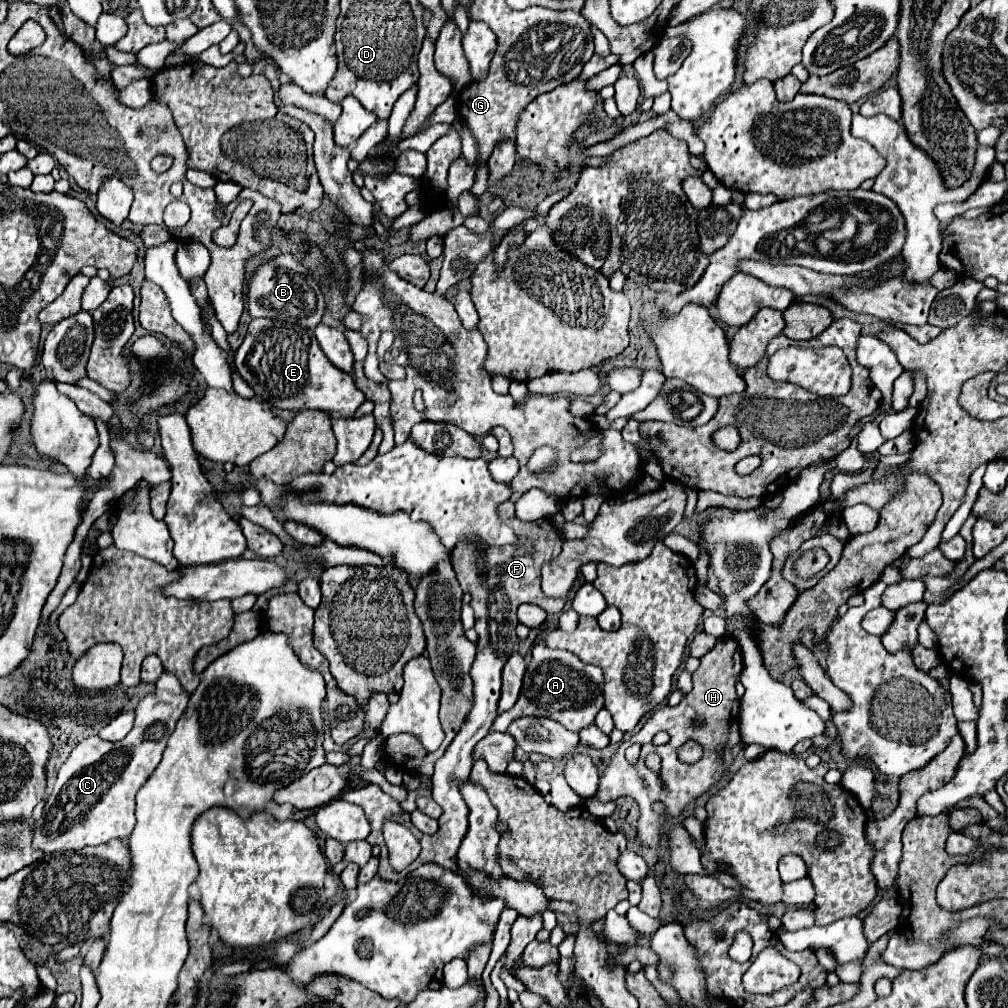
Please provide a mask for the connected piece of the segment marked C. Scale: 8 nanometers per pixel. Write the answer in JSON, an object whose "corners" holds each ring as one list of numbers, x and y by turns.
{"corners":[[163,672,161,678,155,682,155,690,147,694,137,704,137,716,133,730,119,742,105,742,99,736,89,736,81,740,69,758,61,764,57,770,57,780,53,794,45,802,41,818,35,822,33,830,33,848,43,852,59,852,59,850,81,850,85,846,97,846,107,844,113,838,129,838,135,826,135,796,139,788,149,780,149,776,155,772,155,768,161,762,163,750,167,746,167,740,171,732,175,730,177,720,181,718,185,706,187,706,189,694,181,688,181,682,171,672]]}

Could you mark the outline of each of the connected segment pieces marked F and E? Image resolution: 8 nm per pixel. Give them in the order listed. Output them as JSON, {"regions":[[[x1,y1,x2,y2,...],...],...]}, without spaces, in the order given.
{"regions":[[[503,502,499,506,499,516,501,520,513,528,513,532,519,536,519,544,511,544,511,546,499,546,493,548,485,554,485,568,477,568,477,556,465,550,453,550,451,558,453,558,453,570,457,574,457,580,463,588,463,592,469,592,473,596,471,606,475,610,475,630,479,634,477,640,477,656,471,668,471,678,475,682,475,702,471,708,471,714,467,716,465,726,459,730,459,734,455,736,455,740,451,742,451,746,447,748,445,756,435,764,435,774,433,774,433,786,435,786,435,800,439,800,439,804,443,804,443,816,439,818,439,832,433,836,421,834,414,827,410,820,410,814,397,810,397,800,393,800,391,796,387,796,379,786,375,784,367,784,359,790,347,790,343,792,339,798,353,802,357,806,361,806,365,810,367,820,371,822,371,834,367,836,367,840,375,846,375,834,381,832,383,820,385,818,393,818,397,822,401,822,409,828,417,840,421,842,423,850,419,854,419,858,415,860,415,868,419,868,421,864,427,862,435,862,443,868,449,868,453,872,457,872,457,848,463,840,463,836,467,834,469,822,467,822,467,806,465,800,461,798,457,784,453,782,453,778,467,778,473,766,473,750,477,746,477,742,481,738,485,738,491,730,493,720,497,718,497,702,499,702,499,692,501,692,501,670,505,666,505,662,509,660,509,656,513,654,513,646,517,642,517,608,523,602,535,602,537,606,547,606,547,614,559,614,569,596,563,598,547,598,541,592,539,586,539,570,543,562,553,560,559,552,561,552,561,534,557,534,557,528,553,524,553,520,535,520,535,522,521,522,515,516,515,506,513,502]],[[267,318,253,320,243,344,237,348,233,362,237,372,255,390,257,398,271,402,275,408,323,410,333,416,351,418,365,400,363,392,357,390,351,374,337,370,325,358,325,354,321,354,313,330,299,324,275,322]]]}

